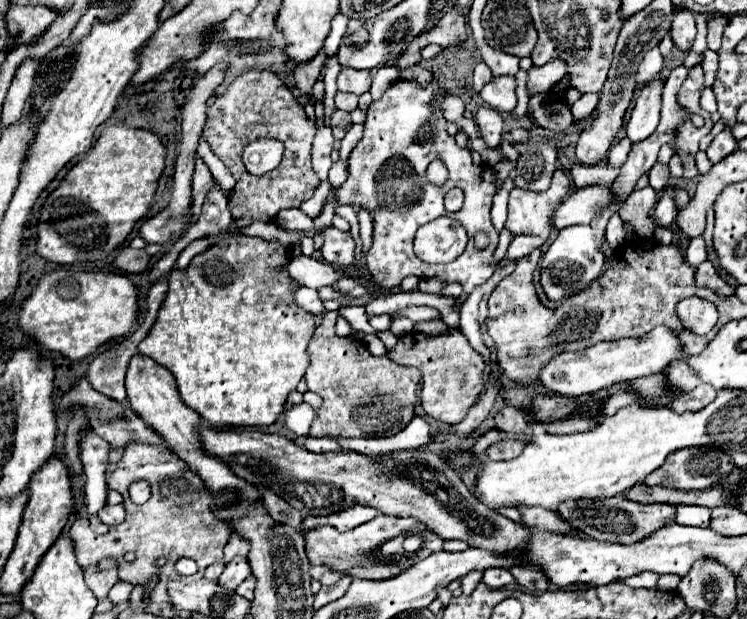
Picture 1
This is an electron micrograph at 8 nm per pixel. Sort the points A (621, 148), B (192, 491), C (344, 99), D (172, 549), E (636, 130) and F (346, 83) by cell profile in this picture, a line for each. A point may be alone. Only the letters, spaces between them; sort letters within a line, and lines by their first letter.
A
B D
C
E
F

